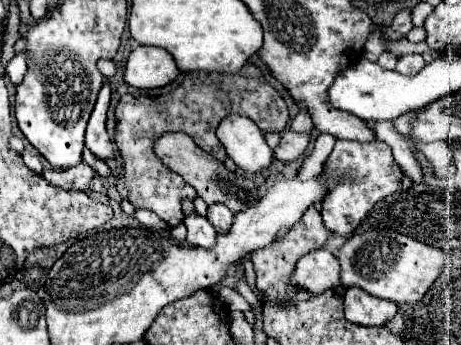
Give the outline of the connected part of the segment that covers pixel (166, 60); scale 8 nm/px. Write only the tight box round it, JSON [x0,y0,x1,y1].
[124,45,178,89]

